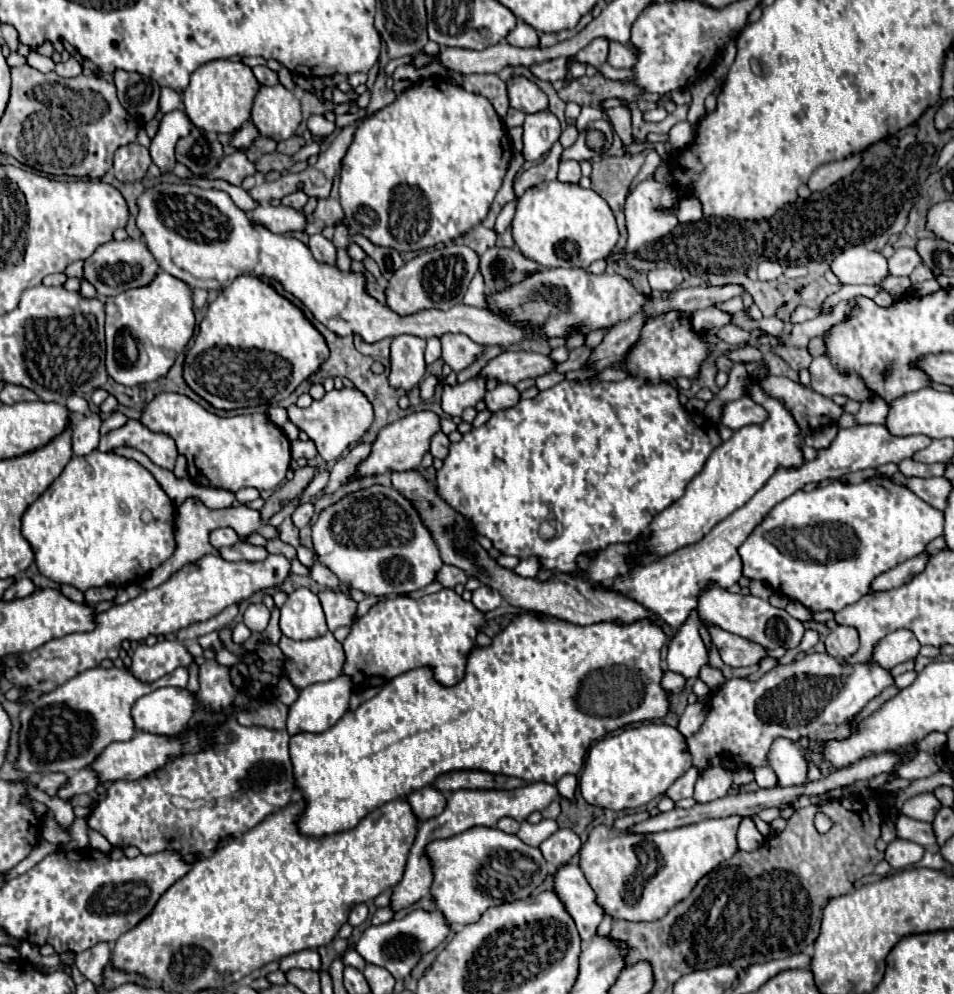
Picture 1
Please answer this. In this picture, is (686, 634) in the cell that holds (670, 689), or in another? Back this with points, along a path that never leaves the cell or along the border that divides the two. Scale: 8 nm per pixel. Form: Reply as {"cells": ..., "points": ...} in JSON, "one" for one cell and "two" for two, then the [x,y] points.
{"cells":"two","points":[[666,668],[668,670],[674,671],[675,673],[681,674],[683,675],[683,677],[686,677],[688,679]]}

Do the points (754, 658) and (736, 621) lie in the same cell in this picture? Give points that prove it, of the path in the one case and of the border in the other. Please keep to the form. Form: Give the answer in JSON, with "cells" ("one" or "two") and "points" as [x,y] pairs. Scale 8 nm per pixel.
{"cells":"two","points":[[705,624],[719,626],[722,630],[739,635],[739,637],[747,639],[751,643],[761,645],[768,652]]}

